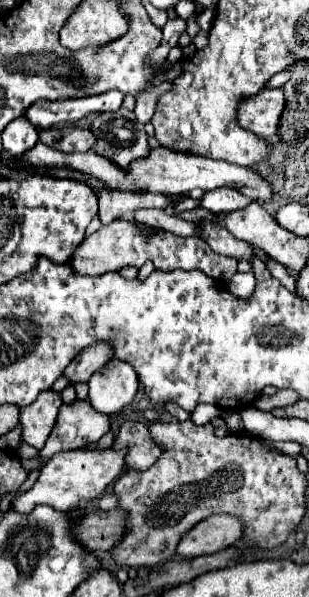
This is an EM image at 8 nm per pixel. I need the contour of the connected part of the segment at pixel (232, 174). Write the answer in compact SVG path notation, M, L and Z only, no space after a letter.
M37 143L31 151L23 153L19 159L23 159L29 165L39 165L39 167L71 167L81 173L89 173L97 179L101 179L105 185L109 185L115 191L149 191L149 193L185 193L195 187L203 191L213 191L219 187L231 187L241 191L243 195L255 199L257 203L267 203L273 197L273 187L251 167L241 167L241 165L231 165L227 161L213 161L207 157L199 155L189 155L189 153L175 153L167 147L155 147L151 149L147 159L139 159L131 163L129 171L123 171L109 159L95 155L93 151L87 153L61 153L51 147L45 147L43 143Z

